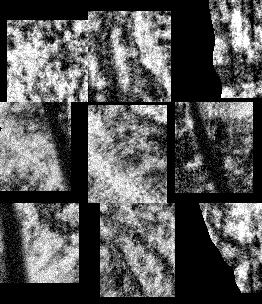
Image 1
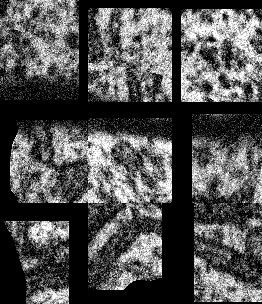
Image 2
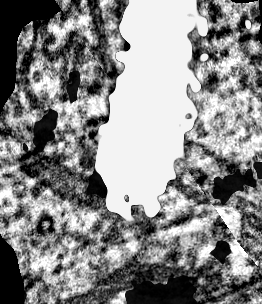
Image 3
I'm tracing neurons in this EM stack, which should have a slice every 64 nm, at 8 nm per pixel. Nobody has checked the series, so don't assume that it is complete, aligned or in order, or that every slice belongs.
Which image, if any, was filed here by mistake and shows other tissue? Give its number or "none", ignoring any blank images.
none

